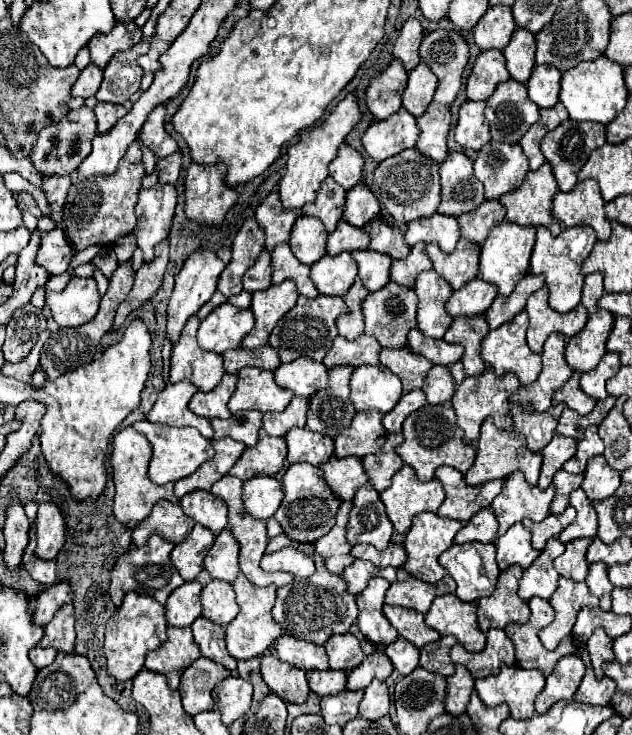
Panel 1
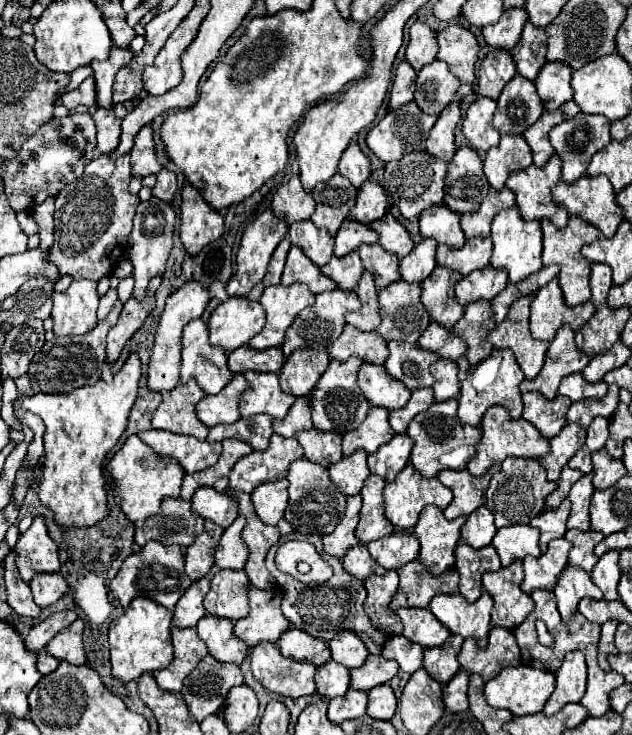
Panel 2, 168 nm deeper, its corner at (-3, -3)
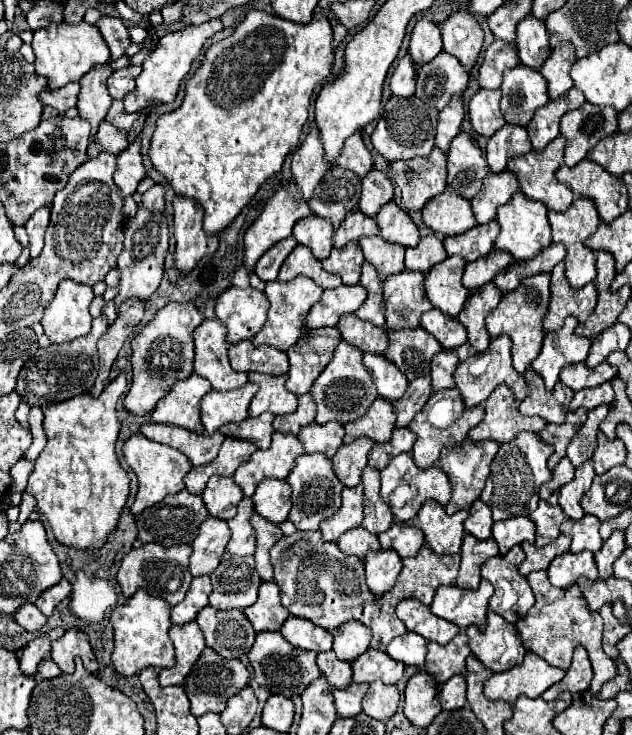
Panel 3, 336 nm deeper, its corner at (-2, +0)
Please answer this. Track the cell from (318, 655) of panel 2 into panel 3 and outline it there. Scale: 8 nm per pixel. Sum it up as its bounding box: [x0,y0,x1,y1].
[282,616,332,652]

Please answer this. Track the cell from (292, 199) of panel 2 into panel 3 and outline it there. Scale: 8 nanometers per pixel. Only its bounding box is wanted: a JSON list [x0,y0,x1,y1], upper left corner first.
[292,128,332,200]

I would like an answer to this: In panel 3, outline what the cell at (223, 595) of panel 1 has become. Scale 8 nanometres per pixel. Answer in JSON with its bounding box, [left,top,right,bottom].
[210,552,262,610]

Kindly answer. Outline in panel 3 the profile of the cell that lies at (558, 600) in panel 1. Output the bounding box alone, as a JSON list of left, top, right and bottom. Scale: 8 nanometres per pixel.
[548,552,598,588]

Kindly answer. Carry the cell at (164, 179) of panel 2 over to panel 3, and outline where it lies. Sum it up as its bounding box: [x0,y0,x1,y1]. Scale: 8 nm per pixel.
[140,186,164,212]

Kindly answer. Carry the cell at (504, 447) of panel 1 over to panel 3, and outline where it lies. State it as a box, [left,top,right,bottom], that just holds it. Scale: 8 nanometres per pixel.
[468,386,546,442]

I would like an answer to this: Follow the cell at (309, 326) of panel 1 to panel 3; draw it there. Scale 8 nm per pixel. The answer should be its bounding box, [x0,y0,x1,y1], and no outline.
[306,284,366,328]

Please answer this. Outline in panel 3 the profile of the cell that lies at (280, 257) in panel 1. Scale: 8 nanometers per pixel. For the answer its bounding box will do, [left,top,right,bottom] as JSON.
[278,244,342,288]

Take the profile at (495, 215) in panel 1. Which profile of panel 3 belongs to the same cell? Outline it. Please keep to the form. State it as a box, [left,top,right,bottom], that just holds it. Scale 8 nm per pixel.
[470,170,518,224]

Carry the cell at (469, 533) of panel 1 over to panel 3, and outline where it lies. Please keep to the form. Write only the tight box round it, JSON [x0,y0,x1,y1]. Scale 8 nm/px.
[466,500,492,540]

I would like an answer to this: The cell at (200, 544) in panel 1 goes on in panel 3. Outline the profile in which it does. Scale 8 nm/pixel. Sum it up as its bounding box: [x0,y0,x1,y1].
[190,516,230,576]

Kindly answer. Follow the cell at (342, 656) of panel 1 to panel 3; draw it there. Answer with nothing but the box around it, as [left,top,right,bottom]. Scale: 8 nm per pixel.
[332,622,372,662]

